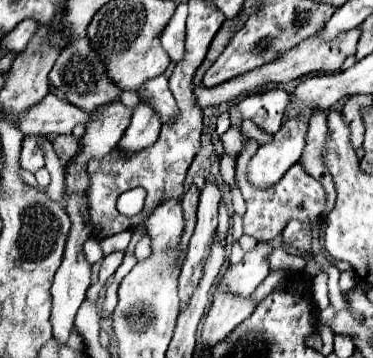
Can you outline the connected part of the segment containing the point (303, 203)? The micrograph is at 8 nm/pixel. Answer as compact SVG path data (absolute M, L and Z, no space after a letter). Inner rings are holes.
M255 139L247 141L245 149L237 157L235 177L237 177L239 189L245 197L245 203L247 203L247 213L243 217L245 235L253 235L257 241L271 241L271 215L293 215L293 219L299 219L299 221L317 219L323 213L327 199L325 199L325 189L321 187L321 183L317 183L317 179L311 179L311 175L297 163L275 185L271 185L267 189L253 187L247 179L247 163L255 155L257 147L259 147L259 143Z

